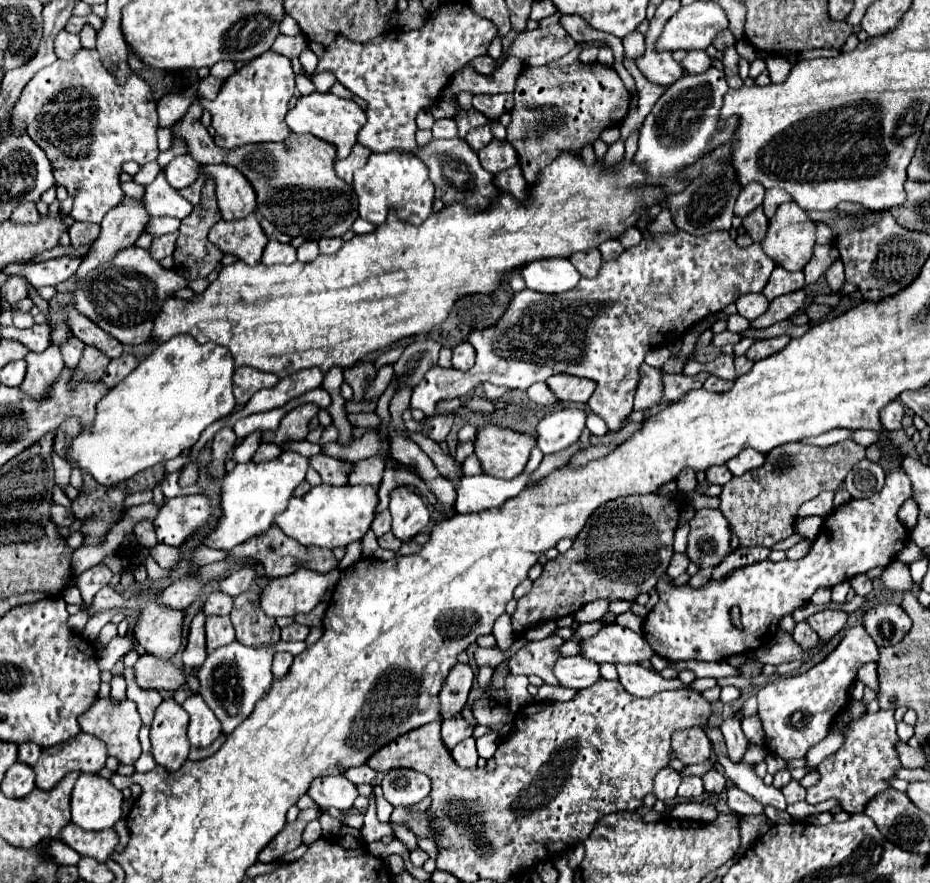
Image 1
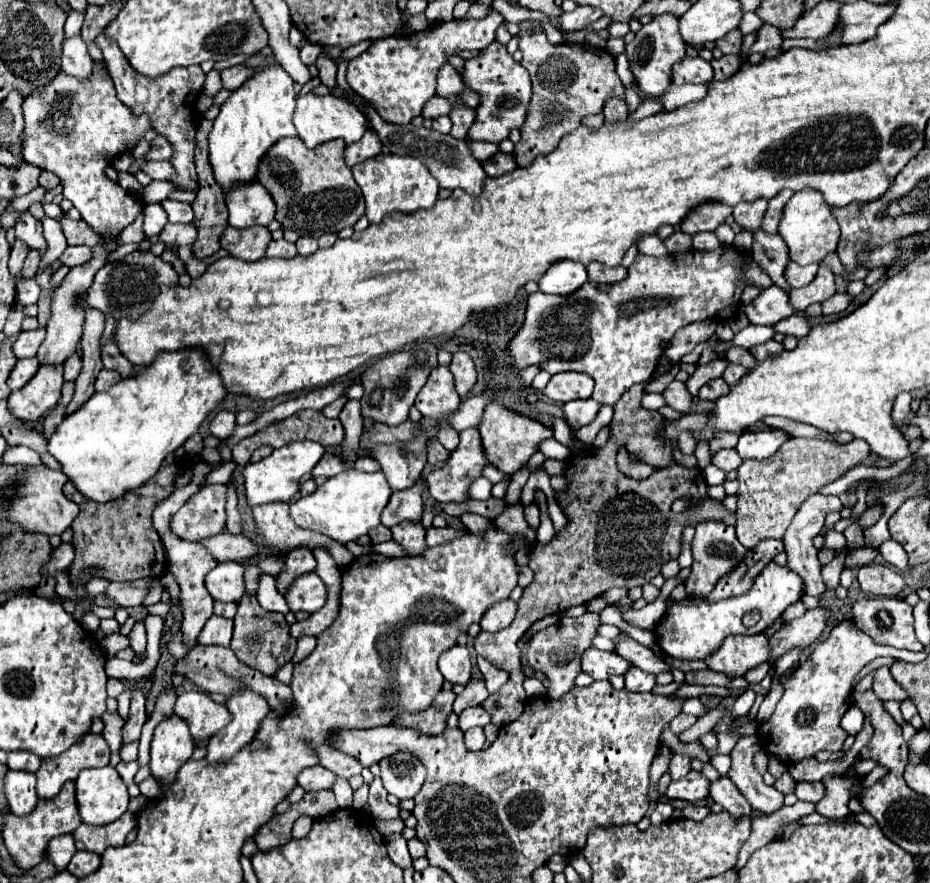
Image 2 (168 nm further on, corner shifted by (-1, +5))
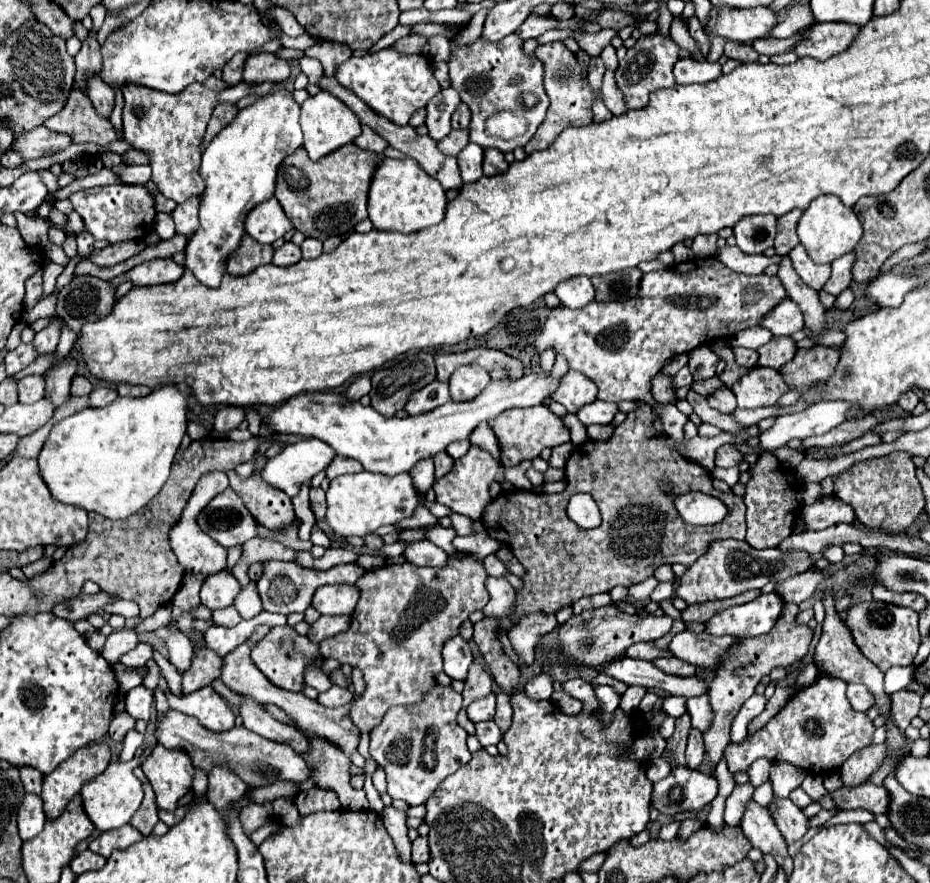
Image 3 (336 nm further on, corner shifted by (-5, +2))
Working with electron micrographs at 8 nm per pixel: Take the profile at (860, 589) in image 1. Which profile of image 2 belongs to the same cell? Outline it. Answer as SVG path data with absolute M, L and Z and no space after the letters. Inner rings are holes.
M877 562L861 566L857 580L859 580L861 590L869 596L903 598L903 592L907 590L907 582L899 572Z

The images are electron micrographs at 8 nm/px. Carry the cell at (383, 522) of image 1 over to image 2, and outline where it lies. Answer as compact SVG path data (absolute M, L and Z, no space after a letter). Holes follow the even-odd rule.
M419 478L415 482L415 486L407 488L407 490L393 492L387 508L383 510L381 524L391 528L391 526L401 524L405 520L421 522L421 516L423 516L423 498L421 498L423 488L425 488L425 482L423 482L423 478Z

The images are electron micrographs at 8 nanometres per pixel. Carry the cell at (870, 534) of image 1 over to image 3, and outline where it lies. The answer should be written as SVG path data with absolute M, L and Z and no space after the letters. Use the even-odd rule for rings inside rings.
M779 593L759 595L755 601L723 609L721 613L713 615L705 623L705 633L709 635L733 635L733 637L755 637L769 633L781 611L785 601Z

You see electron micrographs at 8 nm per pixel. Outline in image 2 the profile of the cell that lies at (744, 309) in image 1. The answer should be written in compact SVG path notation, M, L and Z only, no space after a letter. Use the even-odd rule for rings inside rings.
M777 286L765 288L749 306L745 306L745 316L751 324L773 326L795 314L789 302L789 294Z

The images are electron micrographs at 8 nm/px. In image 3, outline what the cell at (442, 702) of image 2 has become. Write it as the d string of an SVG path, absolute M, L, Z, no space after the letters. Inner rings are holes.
M437 685L419 705L391 707L383 721L371 731L369 753L379 767L383 767L387 775L387 793L393 799L403 799L409 805L425 803L447 775L455 773L459 765L471 759L465 745L467 733L455 721L459 707L459 693L455 693L453 687Z

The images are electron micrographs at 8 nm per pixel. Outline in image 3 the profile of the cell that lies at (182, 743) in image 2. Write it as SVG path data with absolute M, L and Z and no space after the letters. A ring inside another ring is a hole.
M155 745L151 757L141 765L153 785L157 807L173 811L177 801L191 789L193 763L183 749L167 749Z

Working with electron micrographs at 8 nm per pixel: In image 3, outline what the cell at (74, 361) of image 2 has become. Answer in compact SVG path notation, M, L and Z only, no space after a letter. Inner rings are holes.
M75 375L71 381L71 395L87 395L93 391L93 385L87 377L83 375Z

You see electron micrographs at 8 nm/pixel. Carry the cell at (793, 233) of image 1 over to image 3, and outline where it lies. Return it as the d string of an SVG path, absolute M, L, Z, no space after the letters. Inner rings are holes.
M819 195L811 201L811 205L803 211L799 223L797 223L797 237L799 243L805 247L807 255L815 261L815 263L831 263L837 257L849 253L857 241L861 239L863 227L857 219L857 215L853 213L853 209L845 207L839 199L831 197L831 195Z

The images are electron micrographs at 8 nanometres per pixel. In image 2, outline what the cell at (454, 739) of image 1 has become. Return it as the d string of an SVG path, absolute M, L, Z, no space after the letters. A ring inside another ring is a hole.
M471 706L471 708L463 710L459 716L459 728L463 732L469 728L475 728L475 726L487 726L489 722L491 722L491 716L487 714L487 710L483 710L483 706Z

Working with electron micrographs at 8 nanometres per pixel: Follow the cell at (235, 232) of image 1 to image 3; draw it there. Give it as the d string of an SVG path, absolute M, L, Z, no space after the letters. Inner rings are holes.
M245 235L239 243L239 247L229 255L227 259L227 271L231 275L247 275L255 267L271 263L273 257L273 247L271 245L261 245L253 237Z

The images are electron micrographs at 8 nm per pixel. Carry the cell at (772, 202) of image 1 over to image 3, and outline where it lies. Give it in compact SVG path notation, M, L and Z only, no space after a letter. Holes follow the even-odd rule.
M793 209L777 219L777 235L775 235L775 245L773 245L777 255L787 255L799 243L795 225L797 225L801 213L803 213L801 209Z

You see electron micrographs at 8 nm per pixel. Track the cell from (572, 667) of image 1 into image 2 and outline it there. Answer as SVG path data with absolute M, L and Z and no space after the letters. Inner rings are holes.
M591 648L583 654L581 668L595 680L607 680L609 676L615 676L615 674L623 676L631 668L631 662L625 662L625 658L615 652L603 652L603 650Z

